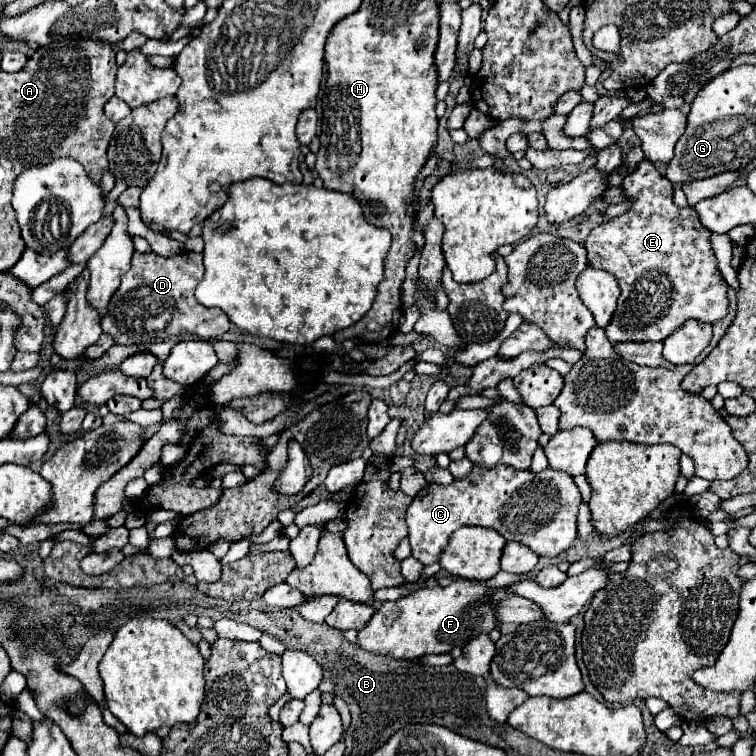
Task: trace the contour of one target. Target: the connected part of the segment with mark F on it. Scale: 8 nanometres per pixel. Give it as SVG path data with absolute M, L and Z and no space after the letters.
M452 582L448 588L440 588L440 586L436 586L436 588L422 588L422 590L416 590L414 594L410 594L410 596L406 596L406 598L400 598L400 600L396 600L396 602L382 602L382 604L378 606L378 614L374 614L374 618L366 624L366 628L362 628L362 630L358 632L356 646L362 648L362 650L368 650L368 652L374 652L374 654L382 654L382 656L394 658L394 660L416 660L416 658L420 658L420 656L424 656L424 654L446 654L446 652L450 652L450 650L456 648L456 646L464 646L474 634L490 632L490 630L494 628L496 618L494 618L494 614L492 614L492 610L490 610L490 602L482 602L482 594L486 594L486 590L490 590L490 588L486 588L484 584Z

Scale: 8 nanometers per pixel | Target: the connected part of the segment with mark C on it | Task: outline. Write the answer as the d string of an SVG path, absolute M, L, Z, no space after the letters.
M474 466L466 478L454 480L450 486L430 484L412 500L406 512L412 556L422 564L438 562L450 536L460 526L484 526L500 532L510 542L514 540L532 548L538 556L556 558L578 536L576 518L580 504L580 490L568 474L558 474L550 468L534 474L510 466L496 466L492 470Z

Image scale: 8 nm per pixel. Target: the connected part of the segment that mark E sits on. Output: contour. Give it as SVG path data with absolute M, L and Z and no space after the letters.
M644 158L636 166L636 170L626 176L626 182L622 184L624 184L626 196L634 198L634 206L626 214L612 218L610 222L594 228L584 244L588 250L588 262L616 276L622 290L614 318L604 328L610 342L614 344L630 342L630 340L658 342L670 336L684 320L694 318L708 324L720 320L728 310L728 298L726 298L728 286L718 272L716 256L708 242L710 230L706 230L706 226L698 222L698 214L694 214L692 206L678 208L672 202L674 184L668 178L664 178L650 160Z

